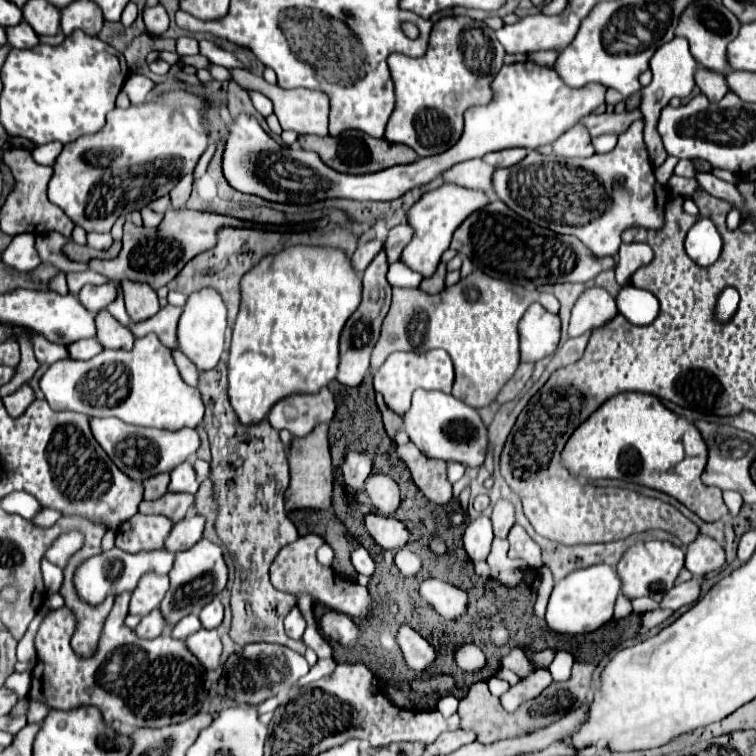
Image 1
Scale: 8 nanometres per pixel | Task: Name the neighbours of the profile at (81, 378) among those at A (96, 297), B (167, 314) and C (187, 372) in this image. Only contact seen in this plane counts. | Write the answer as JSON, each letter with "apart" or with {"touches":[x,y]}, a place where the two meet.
{"A":"apart","B":{"touches":[157,337]},"C":{"touches":[179,372]}}

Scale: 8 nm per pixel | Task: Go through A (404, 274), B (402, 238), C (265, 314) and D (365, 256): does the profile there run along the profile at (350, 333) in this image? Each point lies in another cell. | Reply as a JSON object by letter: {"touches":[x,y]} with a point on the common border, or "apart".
{"A":{"touches":[386,276]},"B":{"touches":[386,255]},"C":{"touches":[344,325]},"D":{"touches":[371,260]}}

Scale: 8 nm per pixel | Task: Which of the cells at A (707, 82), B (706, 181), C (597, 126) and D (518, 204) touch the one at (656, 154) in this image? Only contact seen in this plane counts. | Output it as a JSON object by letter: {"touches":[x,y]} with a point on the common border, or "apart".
{"A":{"touches":[693,75]},"B":"apart","C":{"touches":[641,113]},"D":{"touches":[645,146]}}

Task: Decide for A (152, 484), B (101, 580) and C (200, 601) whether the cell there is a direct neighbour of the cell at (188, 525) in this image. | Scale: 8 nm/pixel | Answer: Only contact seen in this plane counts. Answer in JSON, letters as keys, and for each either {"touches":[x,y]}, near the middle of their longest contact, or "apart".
{"A":"apart","B":{"touches":[168,551]},"C":{"touches":[188,548]}}

